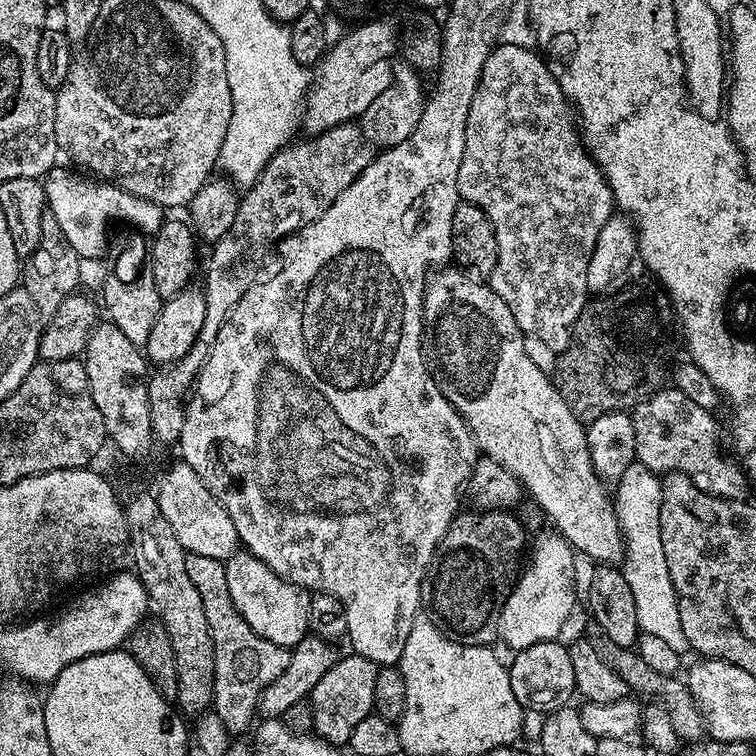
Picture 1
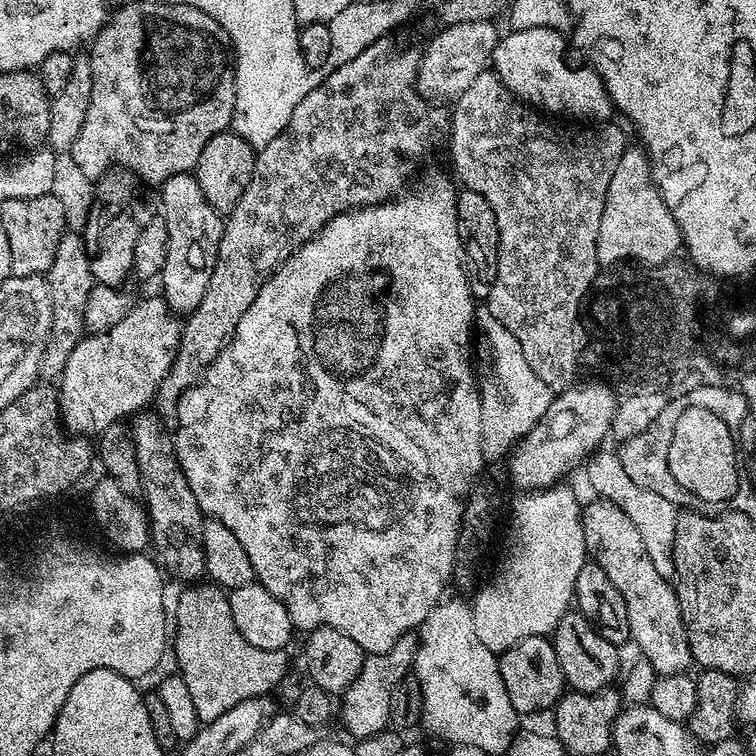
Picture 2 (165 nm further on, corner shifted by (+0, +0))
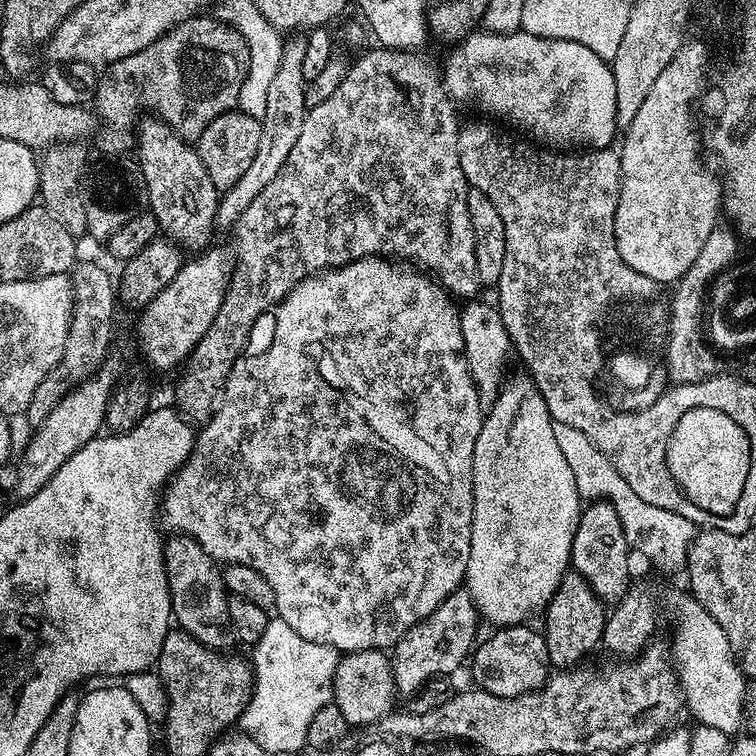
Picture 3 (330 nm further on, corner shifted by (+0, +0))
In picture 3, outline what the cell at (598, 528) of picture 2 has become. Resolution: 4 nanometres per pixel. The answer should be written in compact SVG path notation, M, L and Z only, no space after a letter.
M691 594L674 597L672 612L676 615L676 641L672 648L670 644L670 660L674 665L683 703L692 711L696 724L714 726L714 730L719 732L739 733L745 717L746 677L730 650L726 630L718 626L715 618Z

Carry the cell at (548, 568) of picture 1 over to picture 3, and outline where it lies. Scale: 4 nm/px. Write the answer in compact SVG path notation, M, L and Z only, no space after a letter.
M509 375L505 379L499 394L492 407L487 409L482 426L478 430L478 442L474 442L474 466L472 467L472 525L470 526L470 554L466 558L466 574L463 587L472 599L472 604L481 617L484 616L492 623L492 626L507 626L509 624L523 624L529 618L531 612L539 613L548 607L550 598L556 593L565 573L570 570L572 562L572 543L576 527L580 521L582 511L582 497L578 486L574 482L574 474L562 455L558 441L554 439L554 421L548 412L546 402L538 390L531 376Z

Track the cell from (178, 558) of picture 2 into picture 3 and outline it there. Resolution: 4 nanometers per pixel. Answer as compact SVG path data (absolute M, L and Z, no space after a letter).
M172 534L164 540L164 565L170 586L172 615L179 631L189 632L202 646L228 650L234 644L234 636L228 623L229 591L224 586L221 565L198 546L192 536Z

